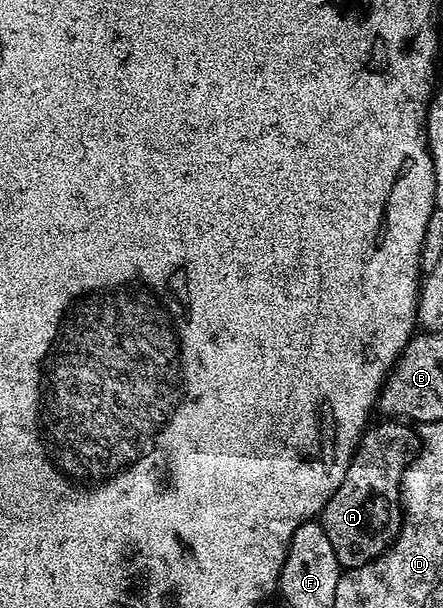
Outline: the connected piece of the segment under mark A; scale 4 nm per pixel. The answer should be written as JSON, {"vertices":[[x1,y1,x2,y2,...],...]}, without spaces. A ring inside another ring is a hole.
{"vertices":[[395,418,382,422,384,424,372,423,364,431,341,486,337,486,333,498,329,498,321,513,325,535,343,570,356,568,382,556,395,543,403,526,400,499,403,471,418,449,419,437,410,423]]}

